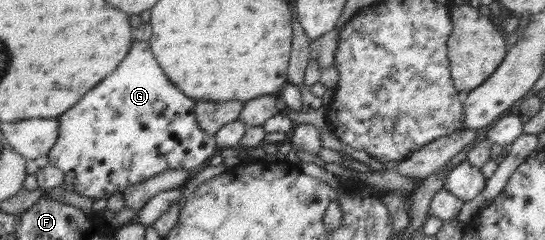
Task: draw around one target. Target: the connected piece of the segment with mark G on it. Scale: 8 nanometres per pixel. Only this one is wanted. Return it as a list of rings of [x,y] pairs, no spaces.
[[[134,40],[125,61],[90,89],[72,109],[59,115],[59,139],[48,153],[49,163],[63,170],[67,185],[93,200],[122,193],[126,187],[145,181],[167,169],[199,167],[219,152],[217,140],[207,134],[195,116],[196,101],[171,83],[157,63],[148,40]]]

